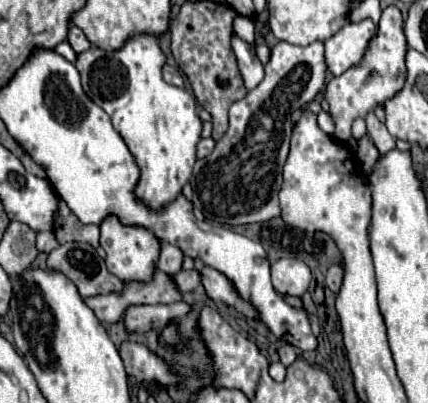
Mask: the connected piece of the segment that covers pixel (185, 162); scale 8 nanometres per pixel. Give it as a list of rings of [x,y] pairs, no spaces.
[[[135,35],[123,49],[113,53],[91,47],[79,53],[75,61],[85,93],[111,117],[113,127],[135,157],[141,171],[139,183],[135,185],[135,197],[151,211],[161,211],[173,203],[181,195],[183,185],[189,183],[203,129],[195,111],[195,97],[189,95],[187,89],[163,81],[163,63],[165,55],[153,35]]]

